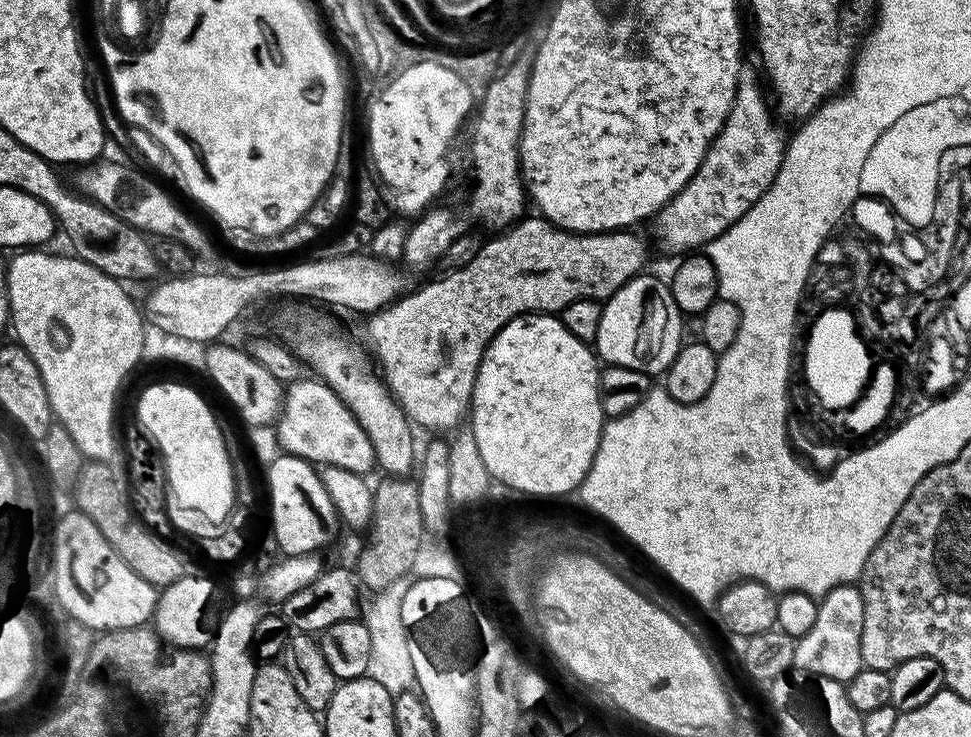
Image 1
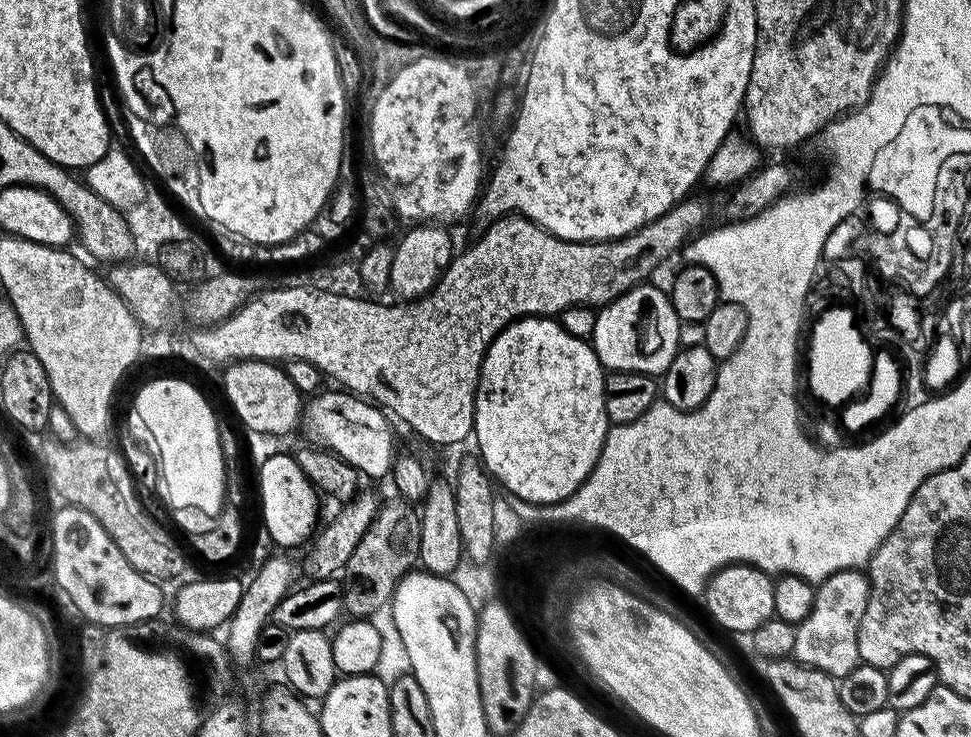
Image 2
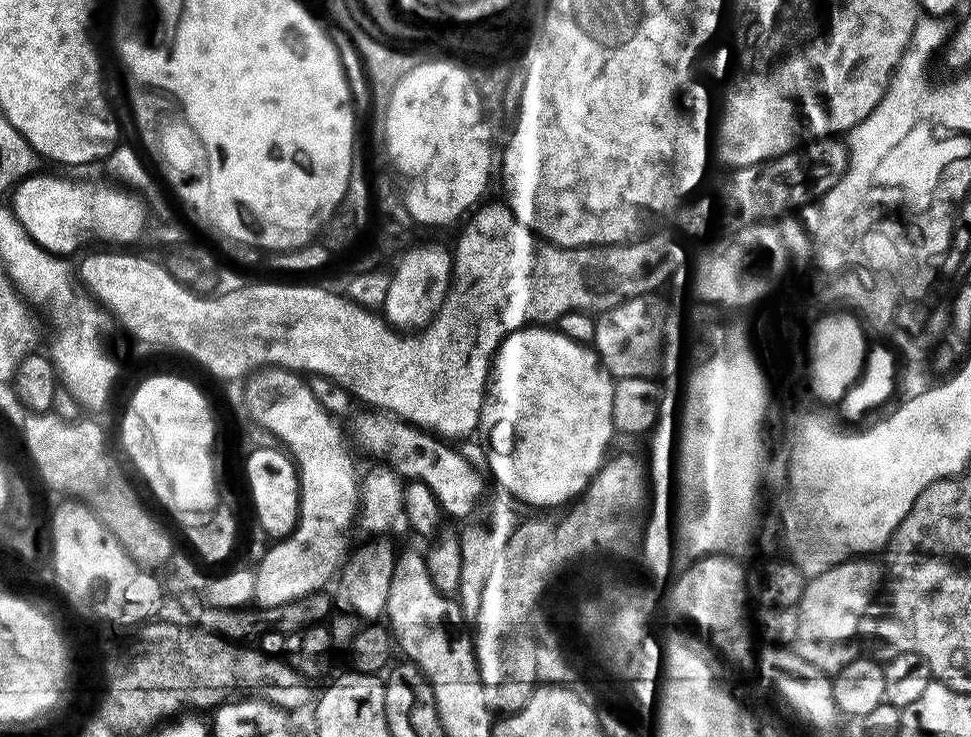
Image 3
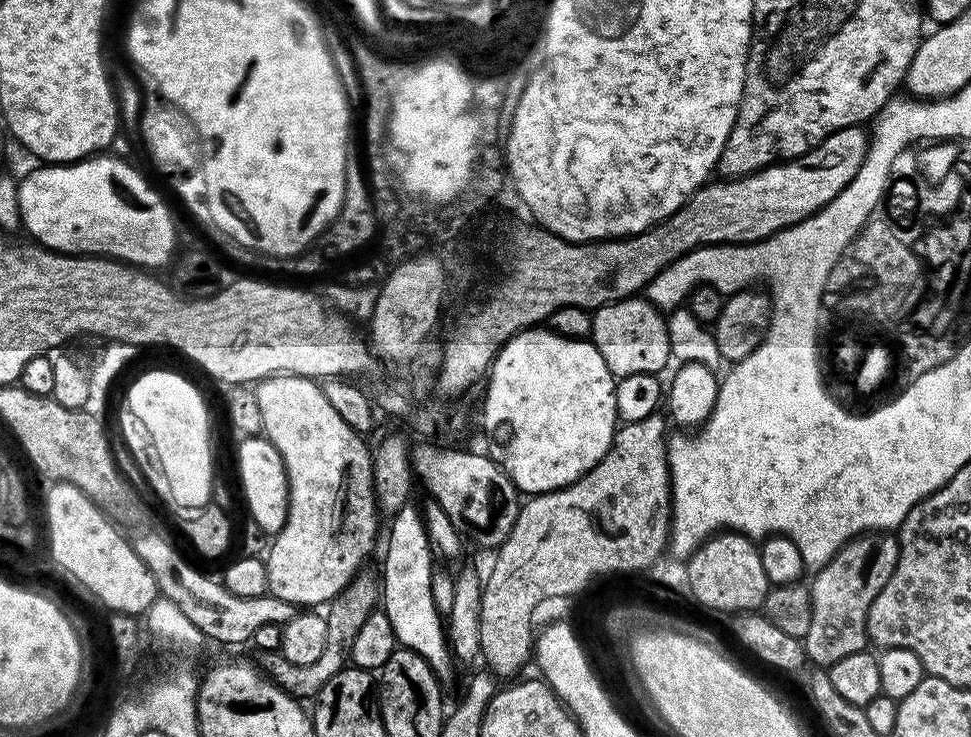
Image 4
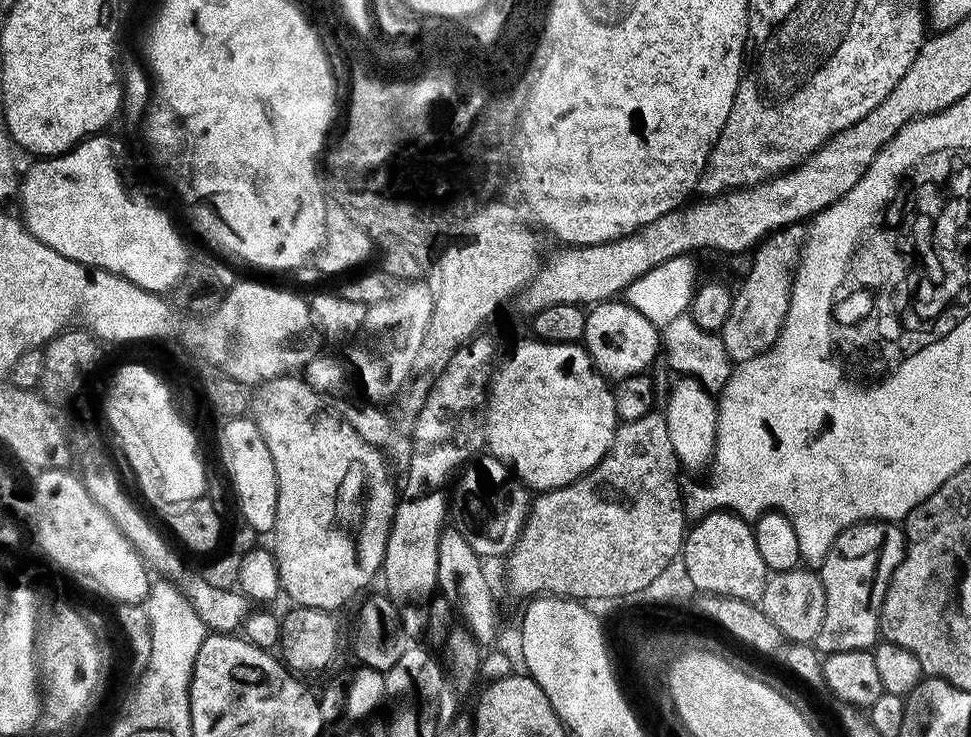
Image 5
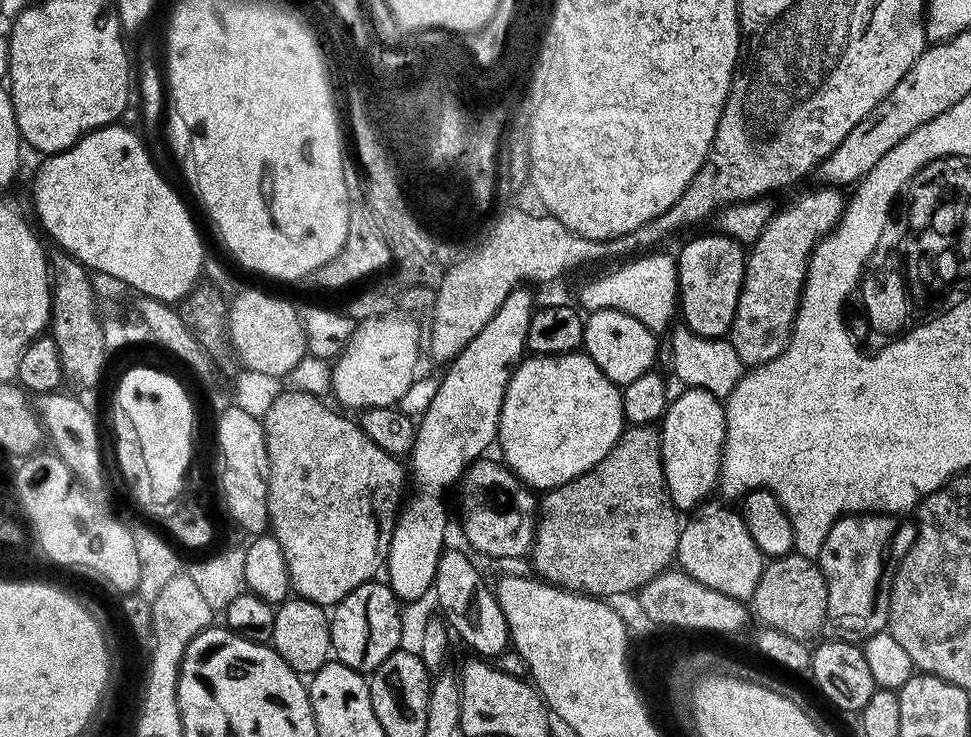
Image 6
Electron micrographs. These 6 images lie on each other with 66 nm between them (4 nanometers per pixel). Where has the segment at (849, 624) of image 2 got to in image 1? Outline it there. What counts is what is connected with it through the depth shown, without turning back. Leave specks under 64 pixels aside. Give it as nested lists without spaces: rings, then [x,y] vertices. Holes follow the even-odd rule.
[[[840,584],[837,588],[829,587],[822,599],[817,603],[817,617],[814,624],[806,634],[796,641],[796,663],[797,669],[809,672],[812,678],[822,680],[838,680],[847,682],[853,680],[864,667],[862,658],[862,622],[864,621],[864,599],[859,587],[848,584]]]

